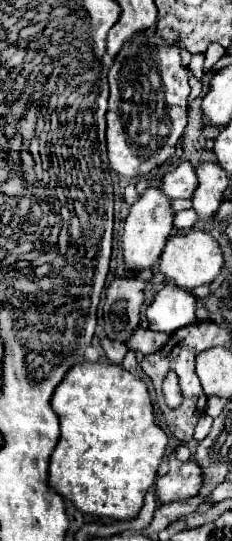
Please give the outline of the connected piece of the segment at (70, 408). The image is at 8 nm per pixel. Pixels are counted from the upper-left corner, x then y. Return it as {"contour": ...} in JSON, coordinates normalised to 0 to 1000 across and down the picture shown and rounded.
{"contour":[[[453,664],[418,671],[349,667],[315,675],[246,712],[220,734],[220,752],[263,782],[263,808],[220,837],[211,896],[272,919],[306,922],[358,948],[478,959],[573,959],[616,933],[625,911],[677,885],[677,867],[720,830],[720,800],[668,782],[659,745],[625,704]]]}

